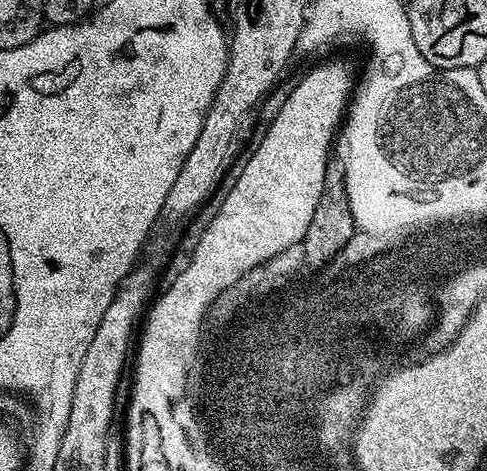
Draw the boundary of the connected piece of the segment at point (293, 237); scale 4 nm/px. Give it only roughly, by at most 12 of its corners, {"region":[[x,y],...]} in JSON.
{"region":[[352,67],[293,85],[186,269],[155,296],[131,398],[163,410],[212,303],[302,243]]}

